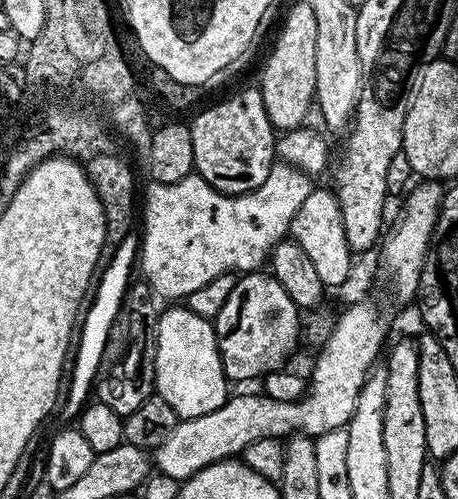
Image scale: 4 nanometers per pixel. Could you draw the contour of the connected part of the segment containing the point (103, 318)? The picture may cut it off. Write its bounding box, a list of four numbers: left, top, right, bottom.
[61,235,139,413]

